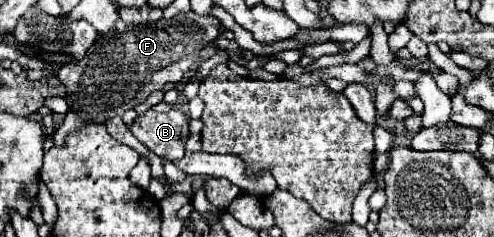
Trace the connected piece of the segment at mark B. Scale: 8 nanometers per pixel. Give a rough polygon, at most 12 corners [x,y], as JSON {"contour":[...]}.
{"contour":[[148,110],[132,134],[166,160],[184,156],[188,118]]}

